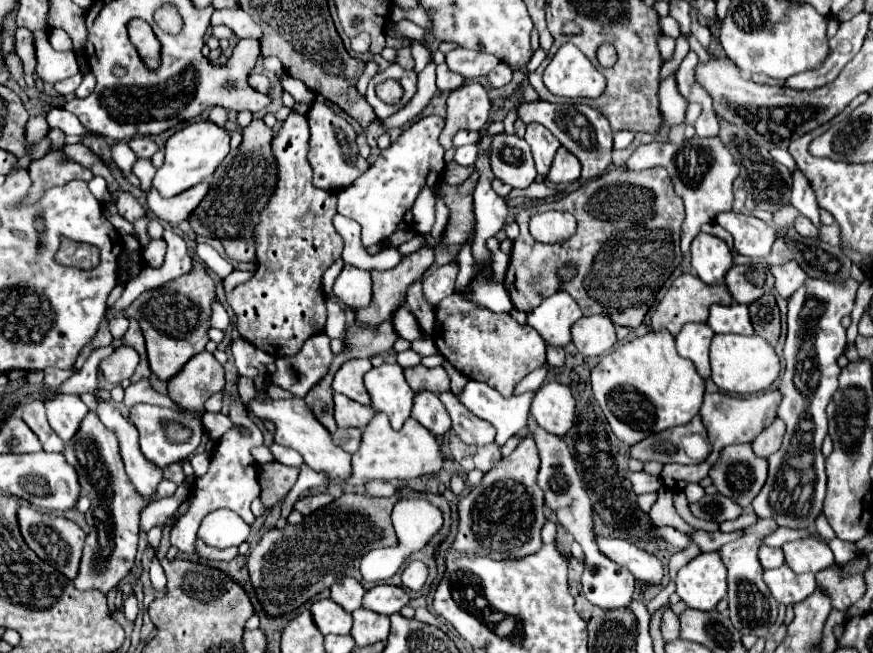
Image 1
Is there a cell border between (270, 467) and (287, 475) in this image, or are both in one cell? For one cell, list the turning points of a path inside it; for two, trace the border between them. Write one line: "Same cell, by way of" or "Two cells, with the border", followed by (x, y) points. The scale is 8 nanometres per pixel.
Same cell, by way of (278, 474)

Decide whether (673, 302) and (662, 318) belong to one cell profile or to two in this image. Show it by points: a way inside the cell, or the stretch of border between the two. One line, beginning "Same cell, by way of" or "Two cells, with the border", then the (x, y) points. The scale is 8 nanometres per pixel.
Same cell, by way of (670, 313)

